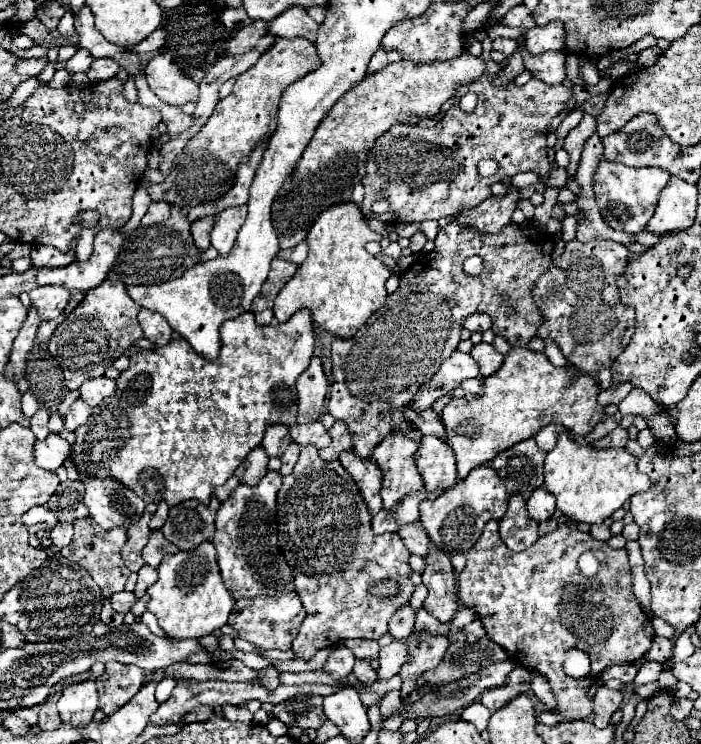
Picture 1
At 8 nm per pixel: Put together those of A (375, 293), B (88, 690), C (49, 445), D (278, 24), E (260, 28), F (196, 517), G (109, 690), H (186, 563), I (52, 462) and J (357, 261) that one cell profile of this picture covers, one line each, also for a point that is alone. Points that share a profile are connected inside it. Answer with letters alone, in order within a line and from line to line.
A J
B
C I
D
E
F
G
H

